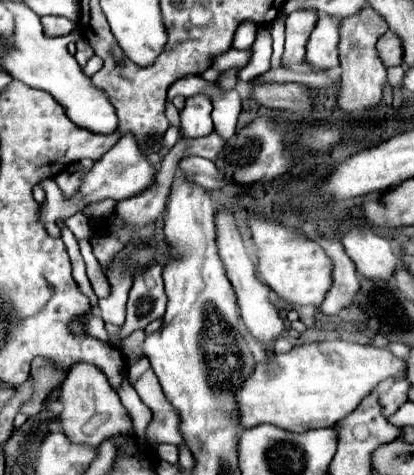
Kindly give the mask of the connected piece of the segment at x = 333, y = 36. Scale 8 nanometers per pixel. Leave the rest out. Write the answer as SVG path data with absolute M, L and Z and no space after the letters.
M321 16L313 34L309 36L305 60L319 70L335 68L339 64L337 44L339 44L339 20L333 16Z

